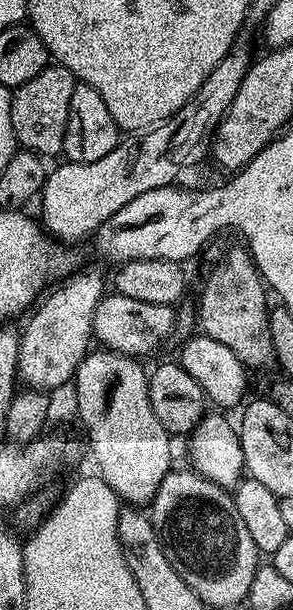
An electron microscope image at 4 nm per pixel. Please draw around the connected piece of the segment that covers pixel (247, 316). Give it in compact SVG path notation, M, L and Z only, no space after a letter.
M239 246L230 248L205 277L200 287L200 300L194 303L198 327L203 334L214 337L214 341L228 346L245 367L273 366L276 354L268 320L270 295L247 246Z

